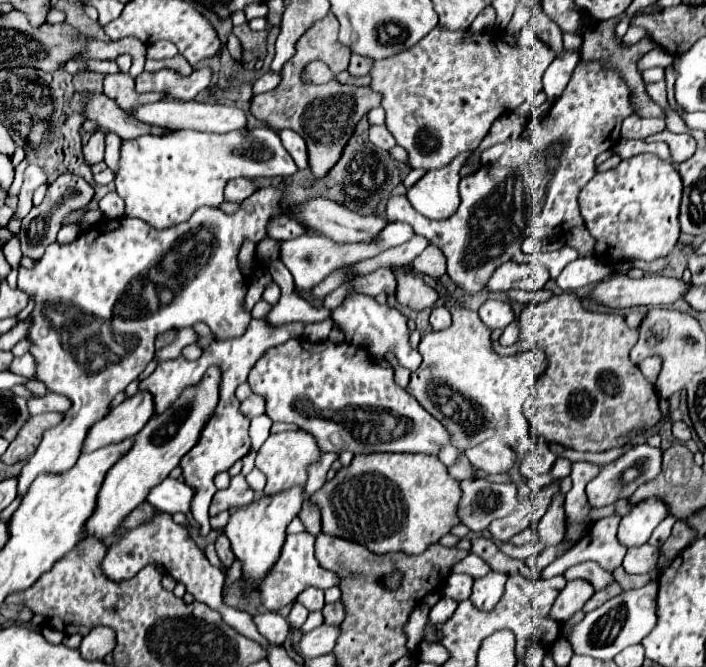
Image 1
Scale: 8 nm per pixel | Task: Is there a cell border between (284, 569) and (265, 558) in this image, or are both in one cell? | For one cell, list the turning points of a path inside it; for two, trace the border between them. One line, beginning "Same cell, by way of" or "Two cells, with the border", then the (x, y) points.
Two cells, with the border (258, 591), (264, 577), (268, 576), (276, 561), (279, 560), (287, 534)

